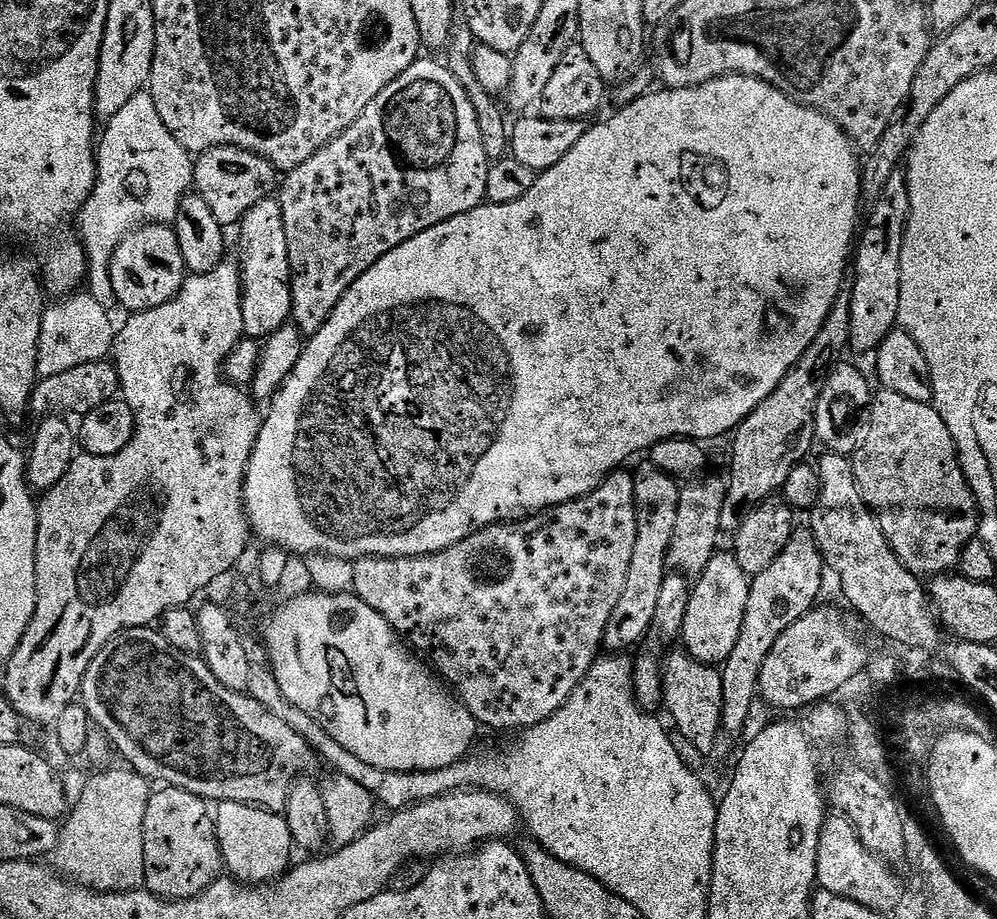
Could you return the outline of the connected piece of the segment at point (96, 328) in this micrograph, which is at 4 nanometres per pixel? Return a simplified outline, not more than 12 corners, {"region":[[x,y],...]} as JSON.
{"region":[[84,290],[45,307],[36,374],[114,348],[109,309]]}

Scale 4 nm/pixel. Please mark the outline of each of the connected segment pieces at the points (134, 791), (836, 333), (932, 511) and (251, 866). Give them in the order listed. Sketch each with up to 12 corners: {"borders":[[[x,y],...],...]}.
{"borders":[[[89,775],[63,821],[57,872],[97,892],[145,887],[154,788]],[[851,291],[740,423],[722,525],[809,459],[816,407],[849,347]],[[877,391],[851,462],[901,562],[951,573],[981,514],[935,407]],[[220,802],[224,867],[268,886],[293,867],[281,813]]]}

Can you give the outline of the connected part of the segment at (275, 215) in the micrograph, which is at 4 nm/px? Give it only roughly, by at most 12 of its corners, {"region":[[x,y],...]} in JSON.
{"region":[[279,199],[238,225],[242,326],[257,342],[292,320]]}

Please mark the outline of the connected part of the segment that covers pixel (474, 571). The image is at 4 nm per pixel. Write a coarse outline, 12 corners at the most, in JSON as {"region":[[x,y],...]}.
{"region":[[634,475],[354,592],[477,725],[533,728],[599,660]]}

